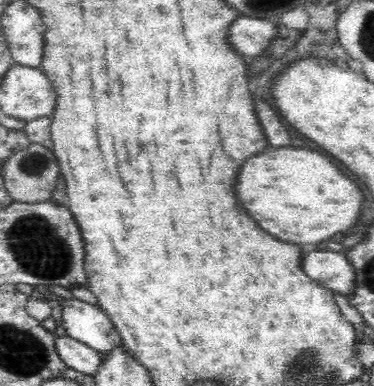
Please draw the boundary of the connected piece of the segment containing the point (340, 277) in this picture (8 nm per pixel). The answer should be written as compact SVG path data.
M308 252L308 260L304 260L304 272L333 294L352 299L356 292L356 273L343 252Z

